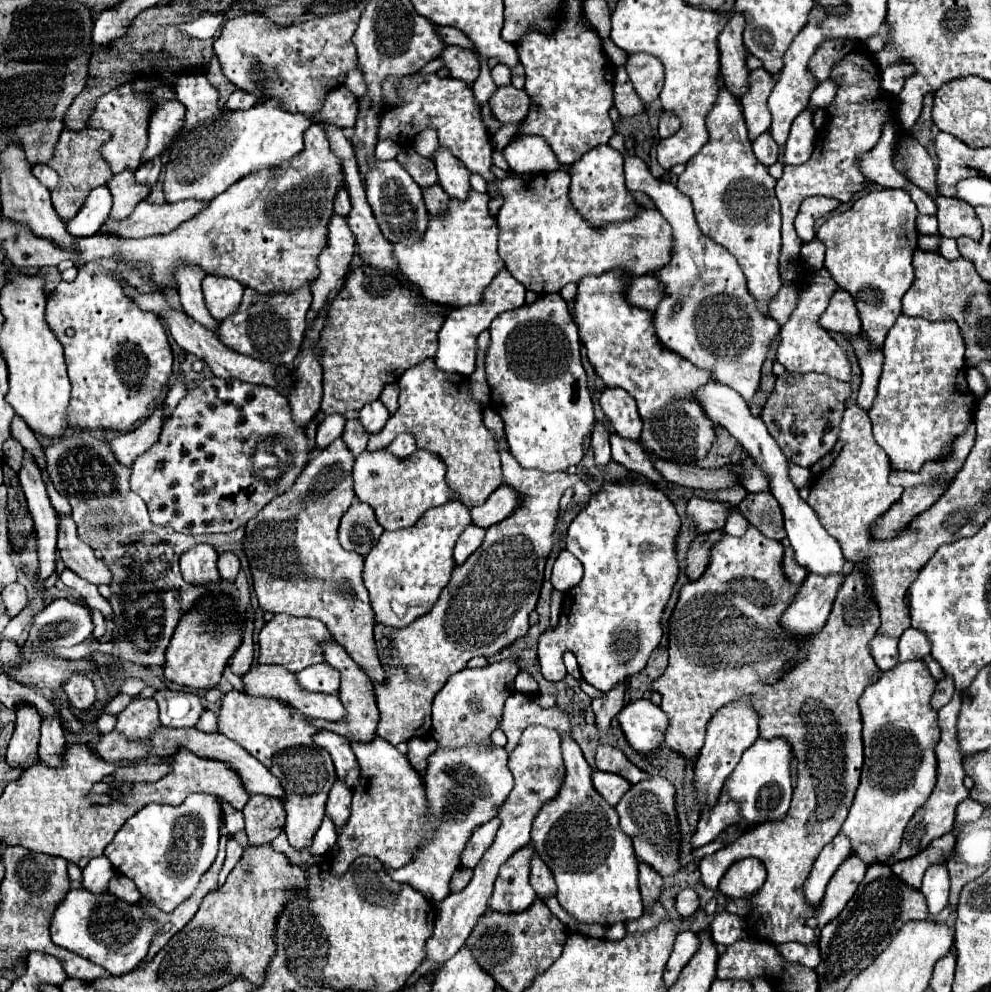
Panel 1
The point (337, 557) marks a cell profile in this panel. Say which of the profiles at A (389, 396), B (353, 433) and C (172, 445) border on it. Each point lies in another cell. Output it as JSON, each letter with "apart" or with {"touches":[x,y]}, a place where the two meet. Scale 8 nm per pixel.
{"A":"apart","B":{"touches":[347,448]},"C":{"touches":[283,492]}}

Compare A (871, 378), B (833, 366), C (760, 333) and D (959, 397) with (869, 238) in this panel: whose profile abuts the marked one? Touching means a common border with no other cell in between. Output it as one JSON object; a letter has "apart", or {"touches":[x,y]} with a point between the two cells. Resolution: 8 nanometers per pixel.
{"A":{"touches":[869,341]},"B":{"touches":[832,277]},"C":"apart","D":{"touches":[890,329]}}

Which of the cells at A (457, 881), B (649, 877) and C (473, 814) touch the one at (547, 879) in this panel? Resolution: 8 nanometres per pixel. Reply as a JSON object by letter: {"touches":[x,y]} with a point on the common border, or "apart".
{"A":"apart","B":"apart","C":"apart"}

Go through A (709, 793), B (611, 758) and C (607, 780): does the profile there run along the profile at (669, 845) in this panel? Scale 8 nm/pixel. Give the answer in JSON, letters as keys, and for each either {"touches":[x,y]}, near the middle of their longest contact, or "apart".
{"A":"apart","B":{"touches":[642,780]},"C":{"touches":[623,796]}}

